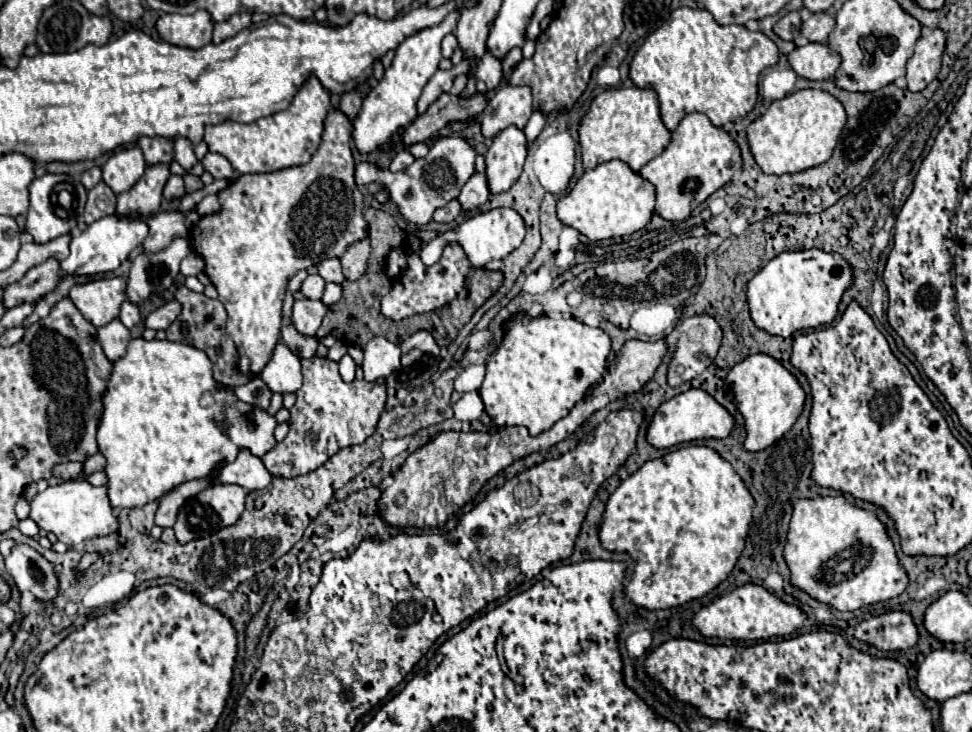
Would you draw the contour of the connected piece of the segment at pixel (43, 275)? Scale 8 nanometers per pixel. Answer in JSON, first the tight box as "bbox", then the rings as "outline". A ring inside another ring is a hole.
{"bbox":[3,258,59,308],"outline":[[[55,258],[45,260],[43,264],[31,268],[19,282],[9,284],[3,290],[3,306],[13,308],[23,302],[37,302],[37,298],[53,292],[59,280],[59,262]]]}

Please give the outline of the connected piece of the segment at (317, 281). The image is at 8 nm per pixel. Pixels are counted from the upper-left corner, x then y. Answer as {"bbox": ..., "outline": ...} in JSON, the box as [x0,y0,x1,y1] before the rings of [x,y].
{"bbox":[301,274,325,300],"outline":[[[315,274],[315,276],[307,276],[307,280],[303,282],[301,286],[301,292],[307,296],[307,298],[313,298],[313,300],[319,300],[323,296],[323,288],[325,288],[325,280]]]}

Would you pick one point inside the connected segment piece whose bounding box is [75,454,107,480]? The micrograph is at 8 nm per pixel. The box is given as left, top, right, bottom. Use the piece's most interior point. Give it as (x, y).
(97, 462)

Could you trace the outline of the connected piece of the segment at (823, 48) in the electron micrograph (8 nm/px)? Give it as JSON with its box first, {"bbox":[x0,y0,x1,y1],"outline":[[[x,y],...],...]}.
{"bbox":[789,42,841,80],"outline":[[[809,42],[789,54],[789,64],[801,78],[827,80],[835,76],[841,56],[829,44]]]}

